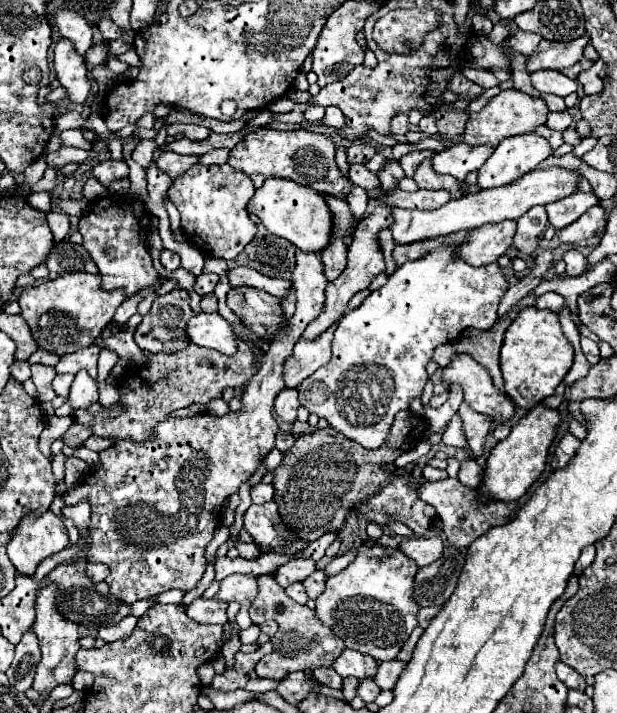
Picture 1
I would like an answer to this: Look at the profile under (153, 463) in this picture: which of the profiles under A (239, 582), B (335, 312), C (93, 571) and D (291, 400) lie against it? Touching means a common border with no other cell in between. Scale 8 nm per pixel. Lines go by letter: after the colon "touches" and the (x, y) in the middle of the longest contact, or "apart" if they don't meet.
A: apart
B: touches (320, 313)
C: touches (102, 563)
D: touches (273, 404)

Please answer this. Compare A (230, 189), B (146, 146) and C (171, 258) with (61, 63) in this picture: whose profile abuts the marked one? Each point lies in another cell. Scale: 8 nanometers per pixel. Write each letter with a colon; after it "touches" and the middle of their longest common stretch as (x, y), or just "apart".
A: apart
B: apart
C: apart

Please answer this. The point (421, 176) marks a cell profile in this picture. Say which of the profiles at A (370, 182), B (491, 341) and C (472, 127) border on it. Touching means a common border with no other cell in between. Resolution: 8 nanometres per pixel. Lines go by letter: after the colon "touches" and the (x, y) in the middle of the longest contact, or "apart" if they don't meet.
A: apart
B: apart
C: apart

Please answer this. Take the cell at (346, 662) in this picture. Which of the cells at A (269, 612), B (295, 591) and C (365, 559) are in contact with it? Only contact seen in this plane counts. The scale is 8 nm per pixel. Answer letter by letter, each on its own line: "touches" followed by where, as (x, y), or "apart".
A: touches (337, 658)
B: apart
C: touches (362, 654)

